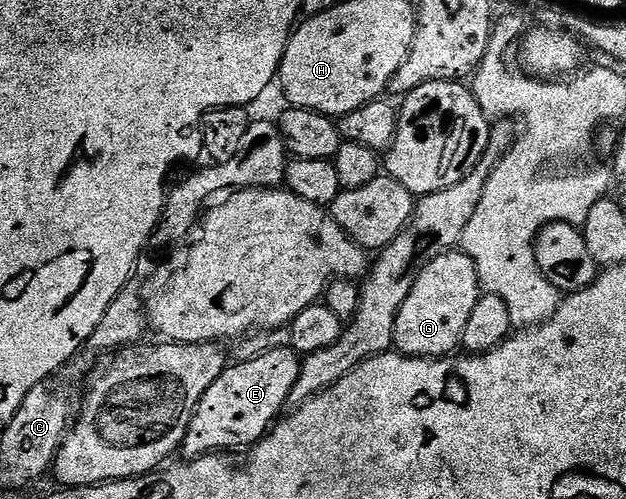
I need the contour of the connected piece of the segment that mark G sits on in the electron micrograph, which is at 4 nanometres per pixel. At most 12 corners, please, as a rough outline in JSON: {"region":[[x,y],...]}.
{"region":[[462,251],[416,277],[394,327],[395,352],[461,348],[482,296]]}

